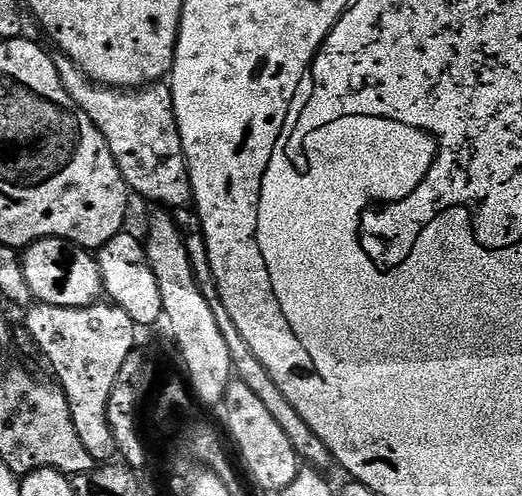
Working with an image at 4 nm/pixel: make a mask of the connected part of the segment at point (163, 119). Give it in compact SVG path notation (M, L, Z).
M56 54L54 60L57 73L61 77L61 85L65 85L69 97L73 97L73 101L83 110L85 117L89 117L89 121L93 121L101 137L105 137L109 145L109 153L113 153L113 161L117 161L117 169L122 173L128 188L151 203L159 203L155 205L160 208L178 213L177 222L183 232L185 249L189 253L189 261L193 265L197 285L201 293L205 293L205 301L209 301L213 309L217 329L221 329L221 337L225 337L225 345L229 347L234 378L238 382L249 385L249 389L253 389L256 397L265 404L266 411L277 420L277 426L285 432L289 445L293 445L293 453L297 453L297 457L308 468L320 473L333 470L337 467L337 461L325 445L325 441L321 441L321 437L317 437L317 433L309 429L305 417L301 417L301 413L297 413L297 409L289 405L285 393L277 389L277 381L269 377L269 369L265 369L265 365L261 365L261 361L253 357L253 349L249 349L245 337L241 337L237 325L233 325L233 317L229 317L229 309L225 309L225 305L220 301L213 269L209 265L209 249L196 216L190 210L179 212L182 207L192 206L193 196L191 174L187 168L187 158L183 155L183 142L177 125L170 86L160 81L138 89L104 87L101 83L93 82L90 75L85 74L68 55Z

